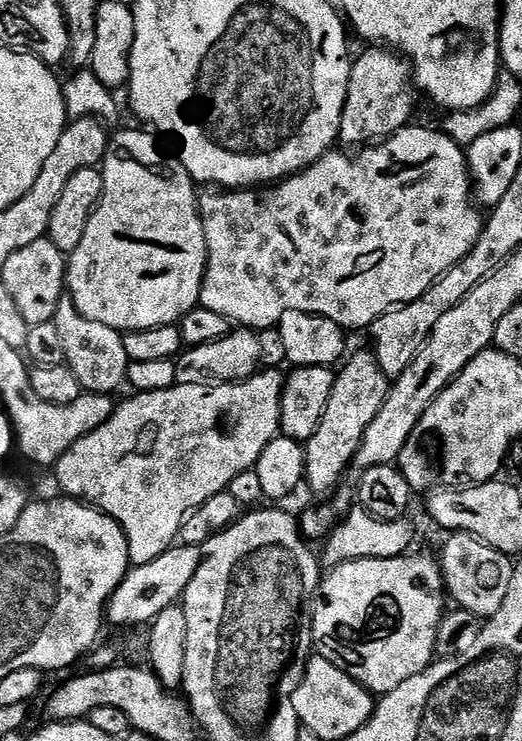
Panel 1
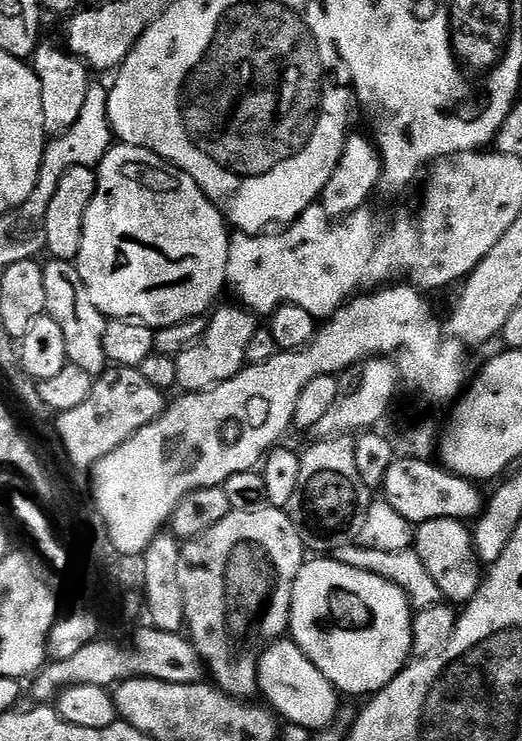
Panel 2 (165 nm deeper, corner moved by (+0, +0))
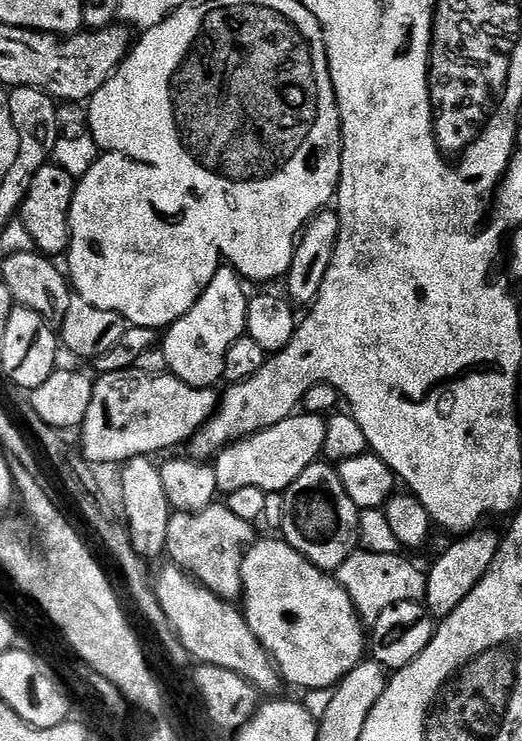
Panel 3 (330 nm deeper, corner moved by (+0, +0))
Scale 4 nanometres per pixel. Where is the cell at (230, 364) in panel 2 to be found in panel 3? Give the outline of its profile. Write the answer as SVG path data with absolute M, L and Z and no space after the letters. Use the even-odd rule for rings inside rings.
M222 266L198 302L194 302L194 306L163 333L162 351L166 354L171 375L195 388L212 388L223 381L226 350L230 350L230 346L246 332L250 296L244 293L244 287L245 281L235 268Z

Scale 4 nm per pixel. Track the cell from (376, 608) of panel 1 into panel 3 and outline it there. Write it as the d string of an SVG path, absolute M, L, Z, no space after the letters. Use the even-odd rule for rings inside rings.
M282 538L276 540L260 540L257 539L244 553L244 561L242 562L242 582L244 587L242 589L242 611L245 620L248 621L250 630L258 638L260 645L267 650L269 656L272 657L272 663L276 665L279 675L285 681L288 680L296 688L325 688L331 690L340 683L346 674L350 674L350 670L354 670L354 666L358 666L360 661L366 656L366 628L361 623L360 616L356 612L356 608L351 602L350 594L339 584L335 575L327 572L321 572L320 569L307 560L302 554L298 554L298 550L294 550Z

